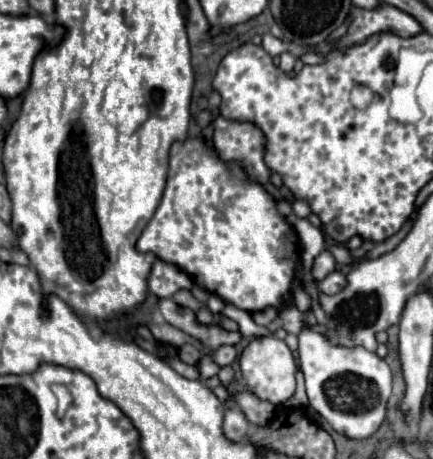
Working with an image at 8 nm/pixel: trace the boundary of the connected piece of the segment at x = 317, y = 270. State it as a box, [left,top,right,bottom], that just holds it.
[313,249,337,281]

